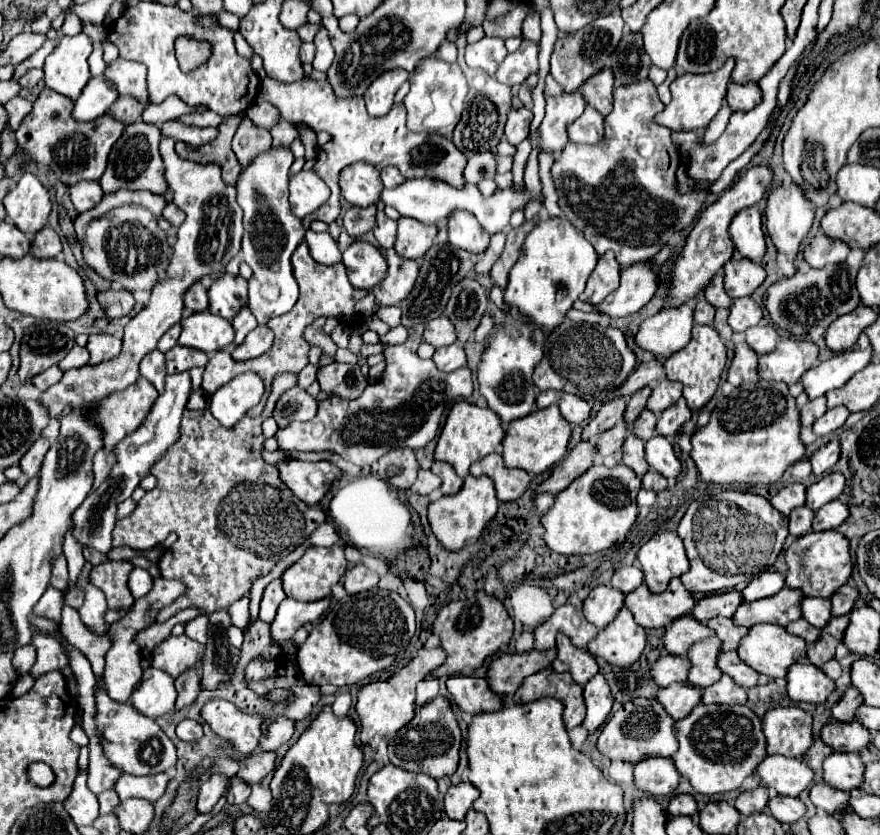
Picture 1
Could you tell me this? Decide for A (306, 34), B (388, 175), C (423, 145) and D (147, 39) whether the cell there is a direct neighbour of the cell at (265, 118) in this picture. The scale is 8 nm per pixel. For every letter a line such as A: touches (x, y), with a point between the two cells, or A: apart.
A: apart
B: apart
C: touches (270, 103)
D: touches (251, 103)

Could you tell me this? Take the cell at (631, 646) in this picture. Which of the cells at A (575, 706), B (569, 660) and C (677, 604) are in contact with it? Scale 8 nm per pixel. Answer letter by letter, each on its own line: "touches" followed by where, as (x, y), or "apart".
A: apart
B: touches (591, 653)
C: touches (635, 621)

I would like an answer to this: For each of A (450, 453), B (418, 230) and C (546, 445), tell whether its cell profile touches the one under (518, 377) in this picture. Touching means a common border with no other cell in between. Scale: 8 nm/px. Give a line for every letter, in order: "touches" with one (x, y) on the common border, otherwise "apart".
A: touches (497, 415)
B: apart
C: touches (519, 417)

